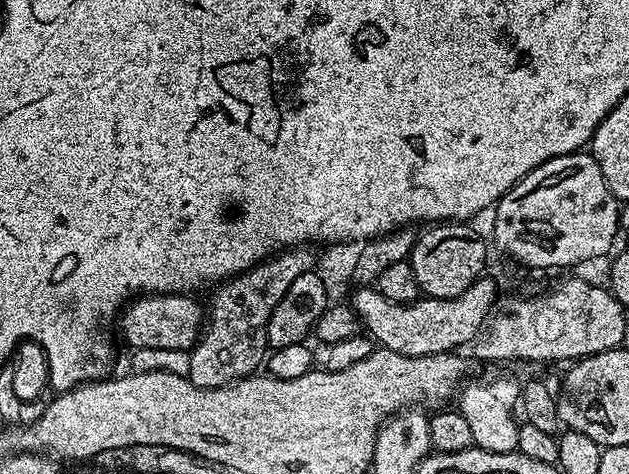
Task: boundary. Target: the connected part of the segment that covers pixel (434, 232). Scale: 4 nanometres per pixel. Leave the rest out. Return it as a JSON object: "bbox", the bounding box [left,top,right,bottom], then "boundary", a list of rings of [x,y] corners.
{"bbox":[409,224,486,298],"boundary":[[[434,224],[414,239],[409,256],[412,272],[416,272],[419,291],[428,298],[451,298],[468,292],[478,278],[483,277],[486,266],[486,242],[470,224]]]}

